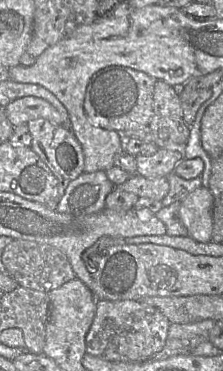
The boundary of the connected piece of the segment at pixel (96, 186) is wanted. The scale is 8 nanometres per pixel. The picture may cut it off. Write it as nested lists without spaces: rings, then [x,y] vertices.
[[[105,171],[82,172],[67,185],[56,210],[74,216],[97,213],[105,208],[106,196],[114,186]]]

